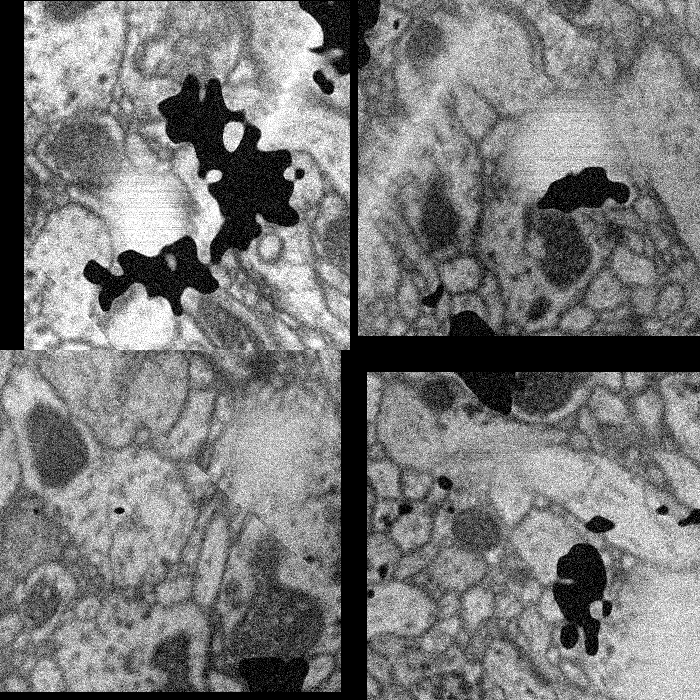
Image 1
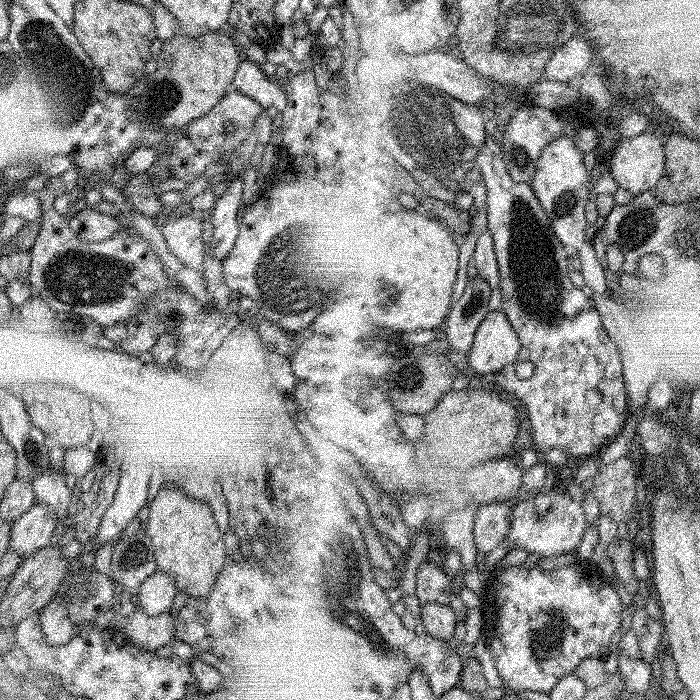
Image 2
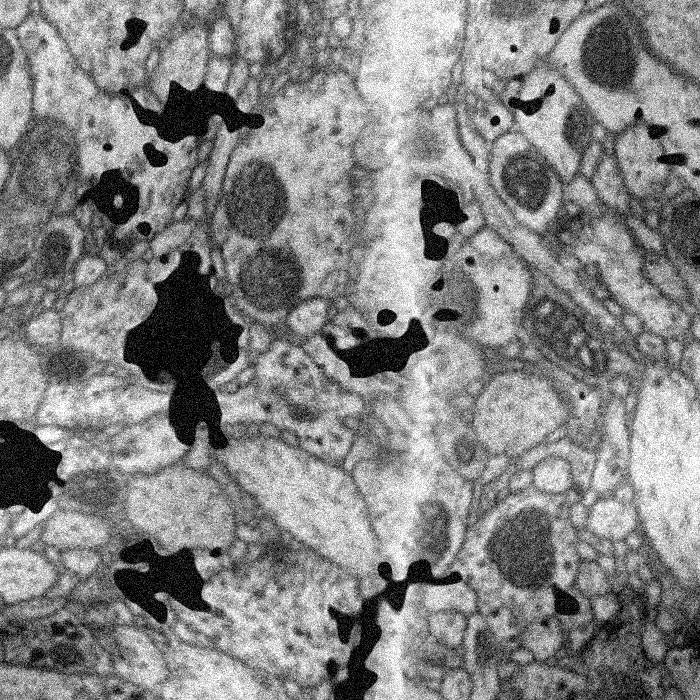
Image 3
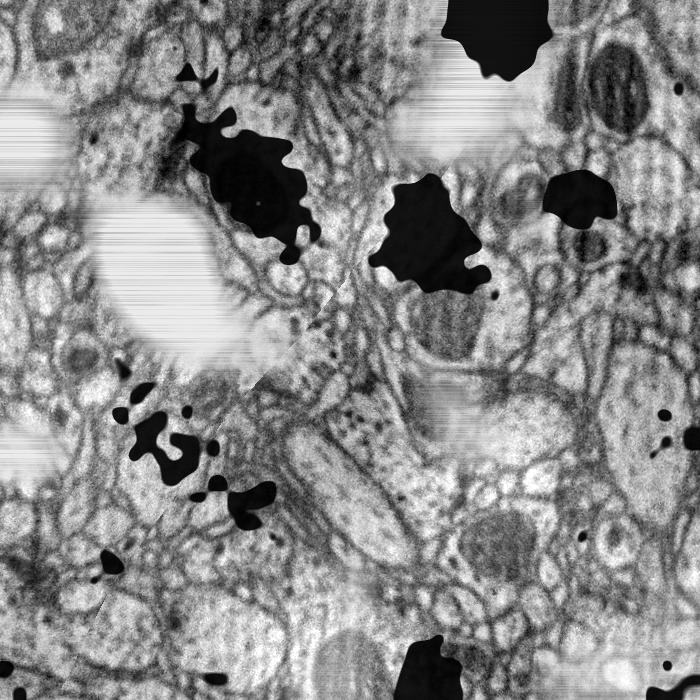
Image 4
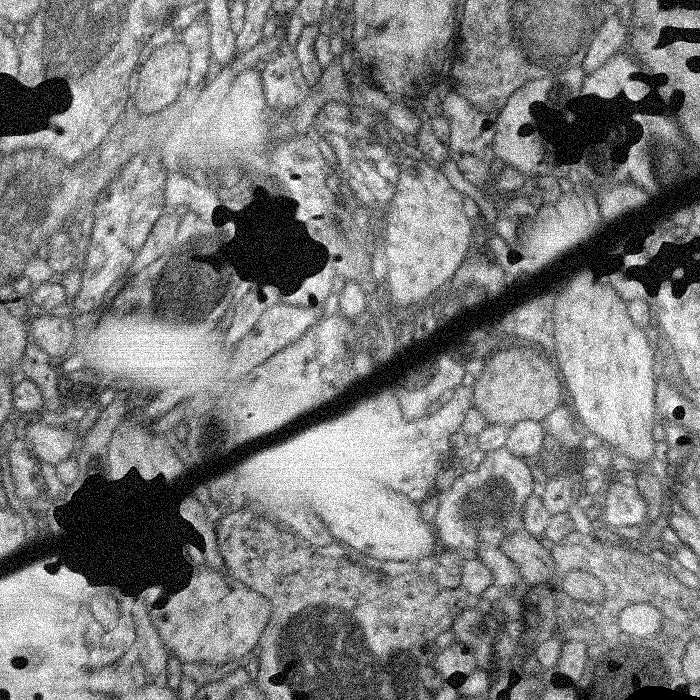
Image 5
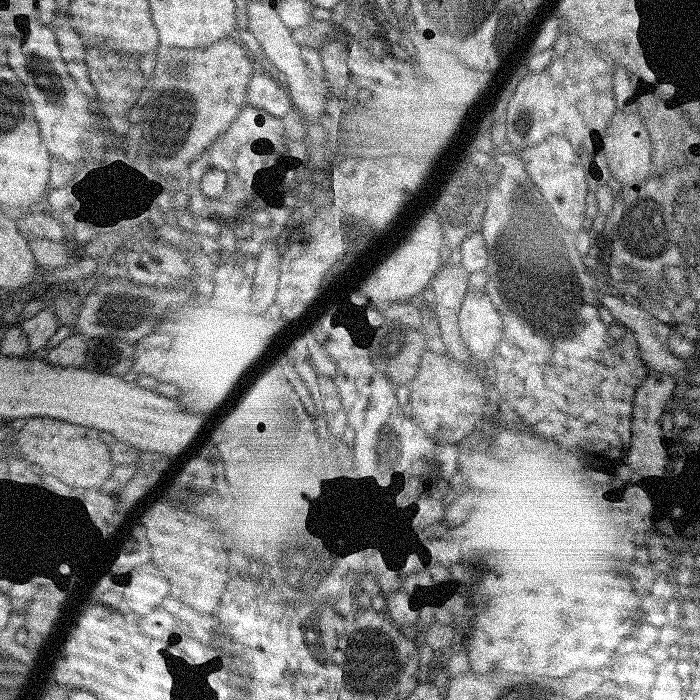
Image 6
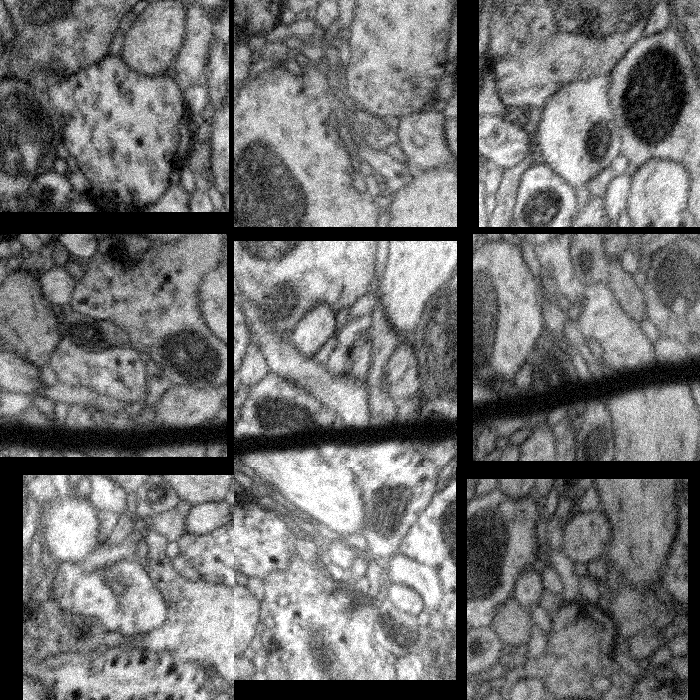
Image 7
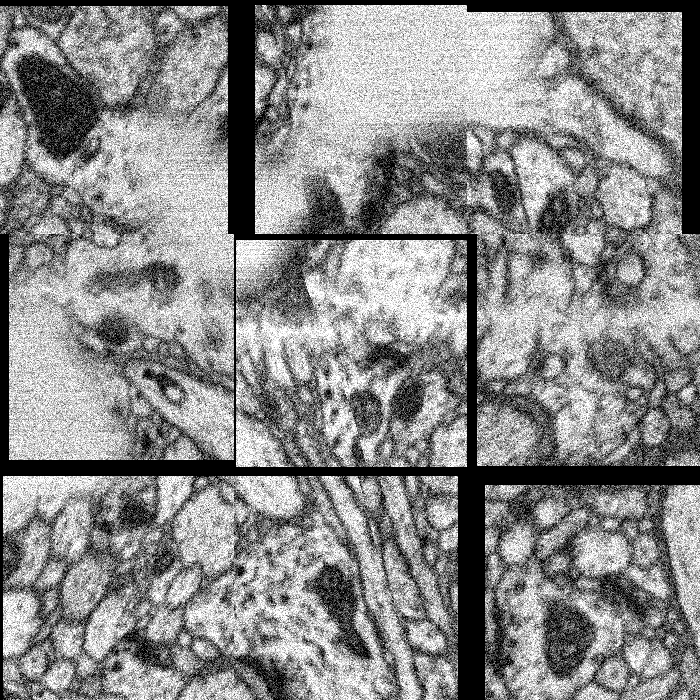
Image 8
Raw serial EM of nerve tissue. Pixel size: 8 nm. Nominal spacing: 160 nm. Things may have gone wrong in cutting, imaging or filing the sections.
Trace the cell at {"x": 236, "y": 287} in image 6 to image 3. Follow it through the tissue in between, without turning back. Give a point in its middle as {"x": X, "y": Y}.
{"x": 176, "y": 234}

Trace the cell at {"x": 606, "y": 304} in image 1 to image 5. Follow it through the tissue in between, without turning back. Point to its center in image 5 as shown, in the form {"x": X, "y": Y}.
{"x": 533, "y": 558}

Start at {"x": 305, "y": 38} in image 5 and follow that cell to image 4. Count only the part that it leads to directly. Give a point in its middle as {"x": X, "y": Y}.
{"x": 339, "y": 147}

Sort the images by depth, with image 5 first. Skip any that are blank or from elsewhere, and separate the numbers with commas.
5, 4, 7, 3, 1, 8, 2, 6

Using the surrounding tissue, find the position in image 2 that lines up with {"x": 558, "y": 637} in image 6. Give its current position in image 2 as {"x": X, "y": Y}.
{"x": 552, "y": 649}

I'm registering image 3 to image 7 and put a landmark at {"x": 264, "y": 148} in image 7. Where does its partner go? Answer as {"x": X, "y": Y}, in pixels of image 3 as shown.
{"x": 259, "y": 158}

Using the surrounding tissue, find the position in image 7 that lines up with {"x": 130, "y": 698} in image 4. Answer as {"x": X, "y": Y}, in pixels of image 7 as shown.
{"x": 130, "y": 680}

